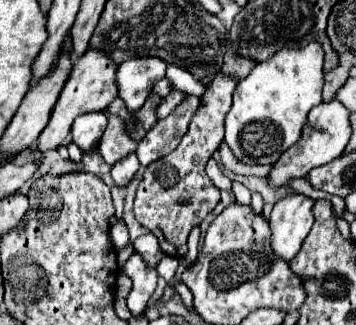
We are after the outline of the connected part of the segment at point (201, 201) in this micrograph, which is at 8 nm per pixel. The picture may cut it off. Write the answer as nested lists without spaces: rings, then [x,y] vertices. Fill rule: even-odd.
[[[218,74],[210,80],[204,96],[200,98],[200,106],[190,120],[188,132],[182,136],[182,142],[168,156],[152,162],[144,170],[144,178],[136,190],[134,214],[136,220],[146,226],[160,242],[160,248],[174,258],[182,258],[188,252],[188,236],[194,226],[198,226],[220,202],[220,190],[206,176],[206,162],[222,142],[224,116],[232,104],[232,92],[238,84],[238,76],[234,74]],[[186,198],[186,204],[178,200]]]

